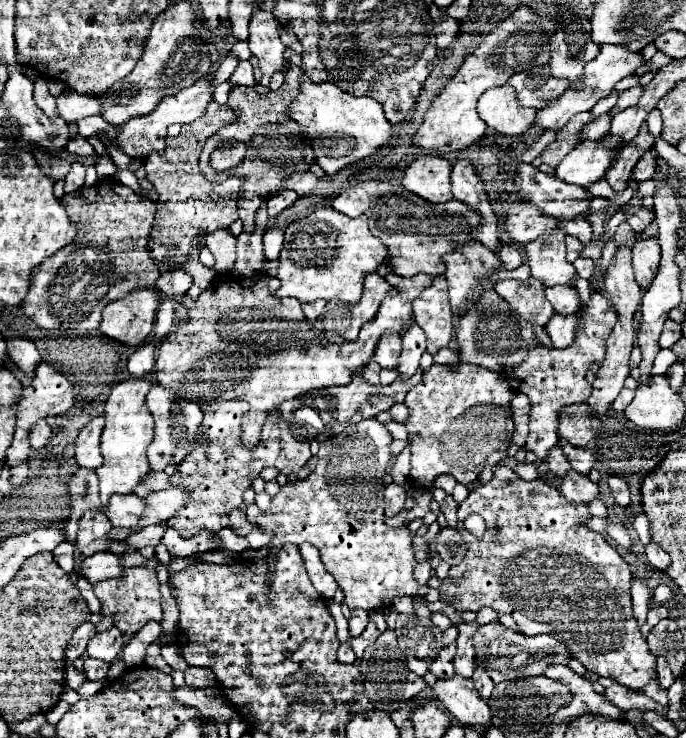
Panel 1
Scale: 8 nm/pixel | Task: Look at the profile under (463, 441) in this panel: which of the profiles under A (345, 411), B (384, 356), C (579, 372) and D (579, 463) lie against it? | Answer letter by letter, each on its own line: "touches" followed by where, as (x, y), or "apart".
A: touches (413, 386)
B: apart
C: touches (507, 383)
D: apart

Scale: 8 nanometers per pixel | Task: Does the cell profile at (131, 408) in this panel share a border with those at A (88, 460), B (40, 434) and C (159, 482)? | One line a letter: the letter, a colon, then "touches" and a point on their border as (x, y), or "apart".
A: touches (100, 439)
B: apart
C: touches (144, 478)

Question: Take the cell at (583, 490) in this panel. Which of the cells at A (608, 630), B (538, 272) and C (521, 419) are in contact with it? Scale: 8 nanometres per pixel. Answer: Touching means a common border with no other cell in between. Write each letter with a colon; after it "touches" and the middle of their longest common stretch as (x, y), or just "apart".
A: touches (568, 499)
B: apart
C: apart

